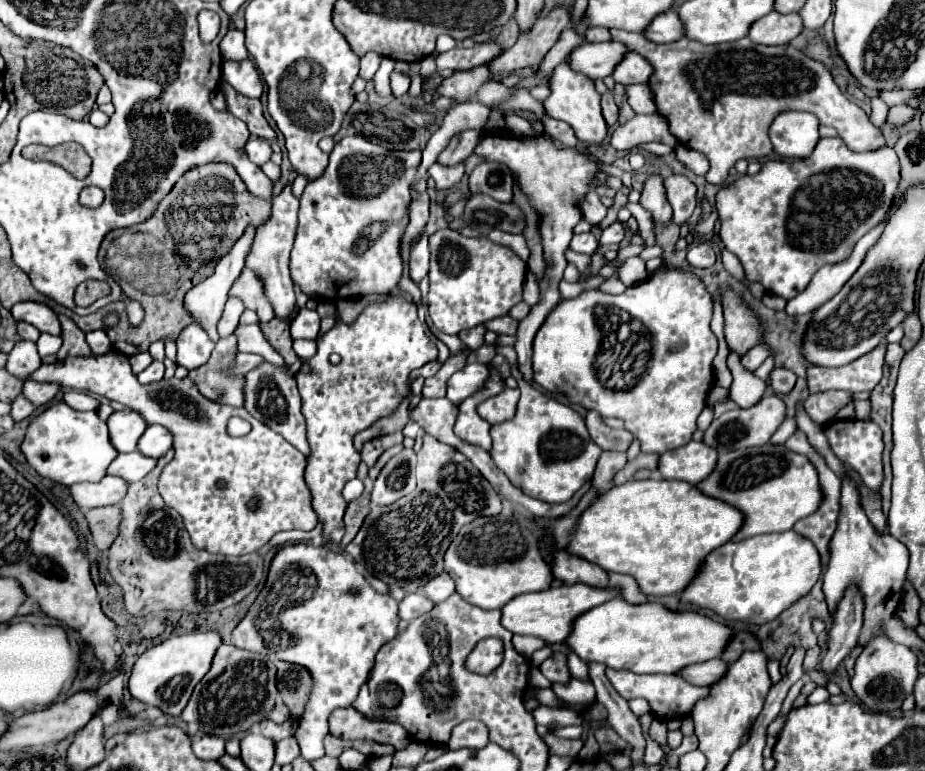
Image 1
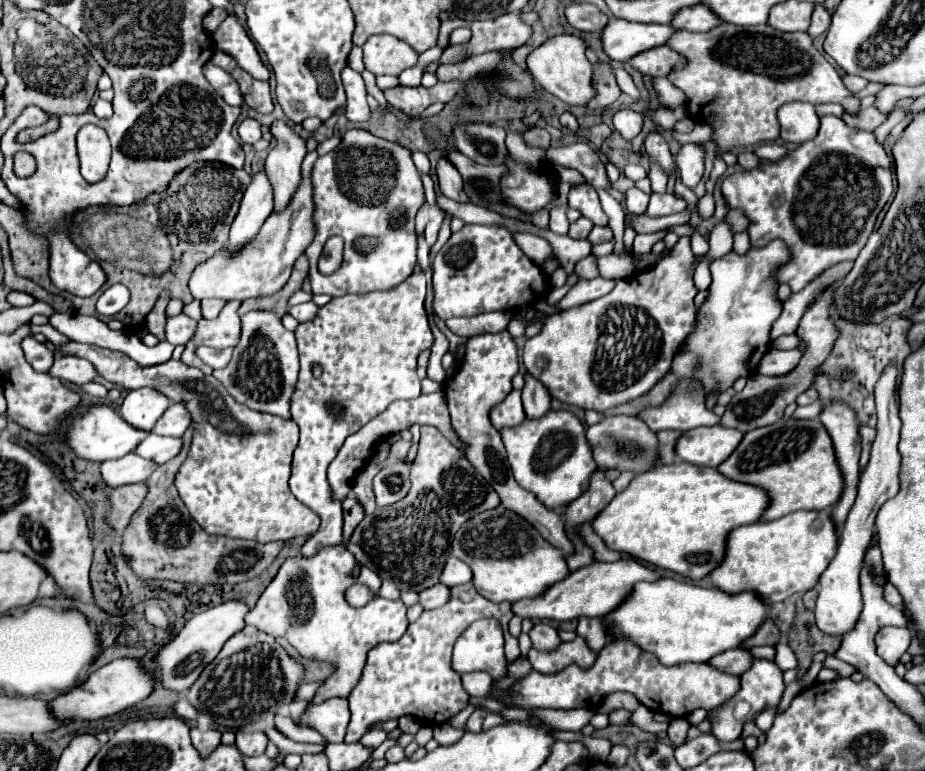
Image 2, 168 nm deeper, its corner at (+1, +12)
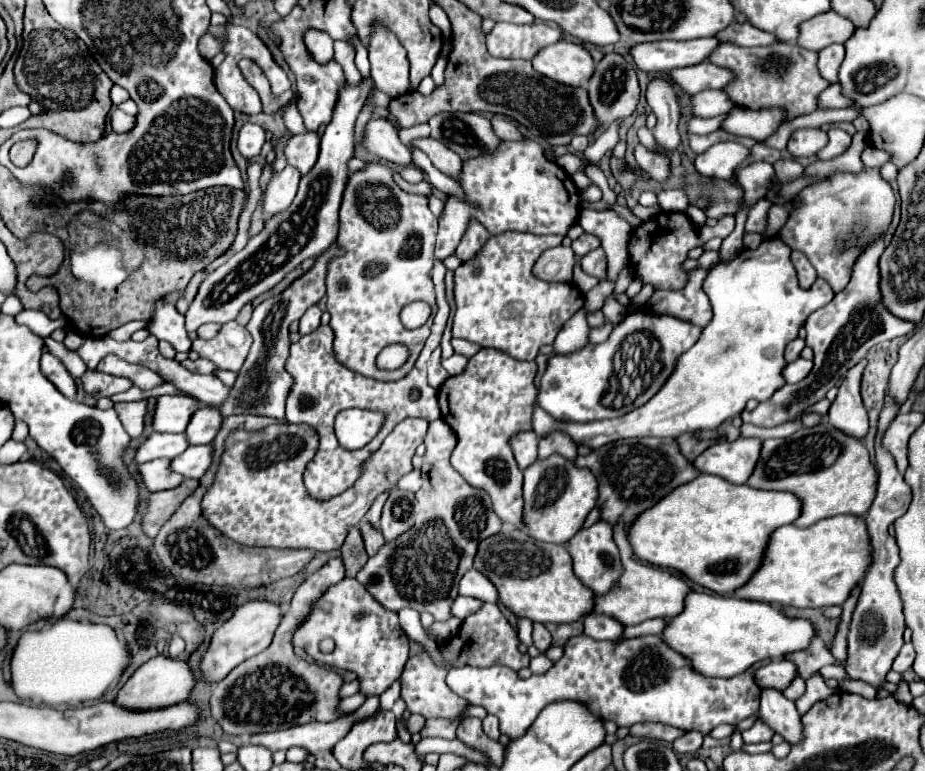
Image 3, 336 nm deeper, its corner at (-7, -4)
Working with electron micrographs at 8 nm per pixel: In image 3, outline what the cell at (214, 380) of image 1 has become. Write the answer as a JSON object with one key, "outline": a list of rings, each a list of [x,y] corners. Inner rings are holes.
{"outline":[[[227,322],[221,332],[211,338],[195,338],[193,340],[193,350],[211,362],[215,362],[221,370],[231,370],[237,372],[251,348],[251,334],[247,332],[245,326],[237,322]]]}

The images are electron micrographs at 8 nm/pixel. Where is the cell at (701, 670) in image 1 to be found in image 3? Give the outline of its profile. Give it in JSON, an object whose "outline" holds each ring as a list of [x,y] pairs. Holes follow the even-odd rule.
{"outline":[[[789,660],[771,662],[753,674],[759,688],[777,688],[777,690],[785,690],[795,676],[797,676],[795,664],[791,664]]]}

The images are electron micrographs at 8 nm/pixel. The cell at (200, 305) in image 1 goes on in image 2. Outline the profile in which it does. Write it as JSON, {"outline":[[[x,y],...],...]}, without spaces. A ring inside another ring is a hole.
{"outline":[[[261,170],[253,174],[251,184],[243,194],[239,212],[231,224],[231,236],[227,248],[235,250],[251,242],[271,212],[273,212],[271,180],[267,180],[267,172]]]}

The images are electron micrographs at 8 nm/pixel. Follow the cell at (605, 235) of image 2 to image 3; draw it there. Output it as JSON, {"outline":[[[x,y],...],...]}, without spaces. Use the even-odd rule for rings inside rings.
{"outline":[[[597,248],[595,252],[589,252],[587,256],[583,256],[581,268],[589,276],[595,276],[599,280],[605,280],[607,278],[607,256],[605,256],[603,248]]]}

